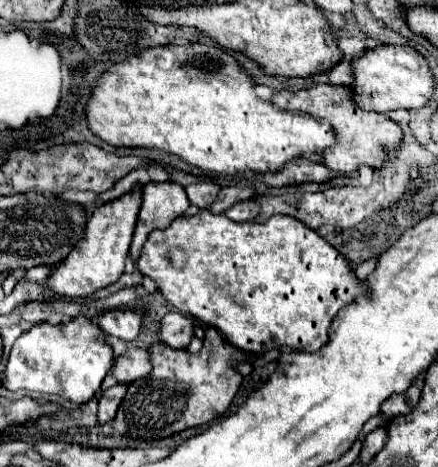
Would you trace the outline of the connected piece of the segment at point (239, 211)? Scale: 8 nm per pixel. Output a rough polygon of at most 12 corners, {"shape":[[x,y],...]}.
{"shape":[[239,201],[225,211],[231,221],[251,221],[259,211],[255,201]]}

